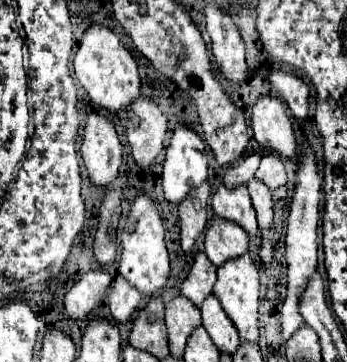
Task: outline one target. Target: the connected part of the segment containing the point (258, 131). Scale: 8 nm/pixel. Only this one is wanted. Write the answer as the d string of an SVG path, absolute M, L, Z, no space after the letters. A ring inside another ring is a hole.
M260 95L252 107L252 127L262 149L278 155L298 155L292 121L280 99Z

